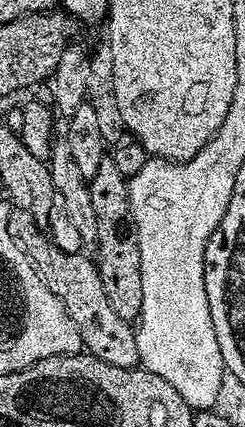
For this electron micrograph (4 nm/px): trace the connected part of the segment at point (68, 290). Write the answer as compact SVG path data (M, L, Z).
M45 238L35 239L27 246L27 253L47 288L55 292L67 316L71 316L81 337L82 347L99 360L107 360L107 364L136 367L141 361L136 329L130 319L119 316L119 312L111 308L111 300L107 300L107 288L103 288L96 261L92 257L84 258L81 254L68 254L52 246Z

